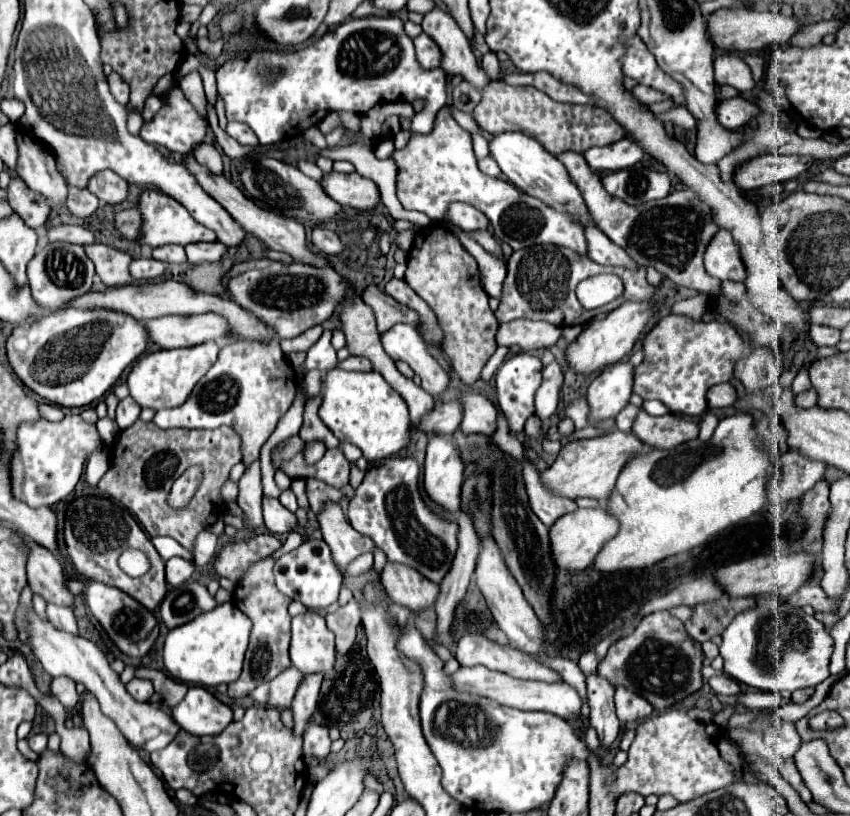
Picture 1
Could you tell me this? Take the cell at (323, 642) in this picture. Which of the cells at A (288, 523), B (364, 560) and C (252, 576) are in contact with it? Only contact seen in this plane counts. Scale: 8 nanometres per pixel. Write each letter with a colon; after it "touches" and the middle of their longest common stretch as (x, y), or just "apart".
A: apart
B: apart
C: touches (289, 642)

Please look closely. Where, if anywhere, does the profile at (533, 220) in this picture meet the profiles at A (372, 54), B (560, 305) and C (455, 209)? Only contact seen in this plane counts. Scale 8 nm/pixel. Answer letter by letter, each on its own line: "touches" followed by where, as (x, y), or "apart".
A: touches (432, 124)
B: touches (554, 245)
C: touches (470, 205)

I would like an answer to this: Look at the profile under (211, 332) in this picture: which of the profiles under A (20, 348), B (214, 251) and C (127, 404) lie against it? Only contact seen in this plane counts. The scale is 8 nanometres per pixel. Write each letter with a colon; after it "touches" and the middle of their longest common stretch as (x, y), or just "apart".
A: touches (146, 333)
B: apart
C: apart

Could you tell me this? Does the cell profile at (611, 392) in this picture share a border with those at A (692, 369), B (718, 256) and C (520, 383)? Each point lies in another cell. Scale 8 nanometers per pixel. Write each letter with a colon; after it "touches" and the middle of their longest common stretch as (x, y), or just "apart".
A: touches (632, 379)
B: apart
C: apart

